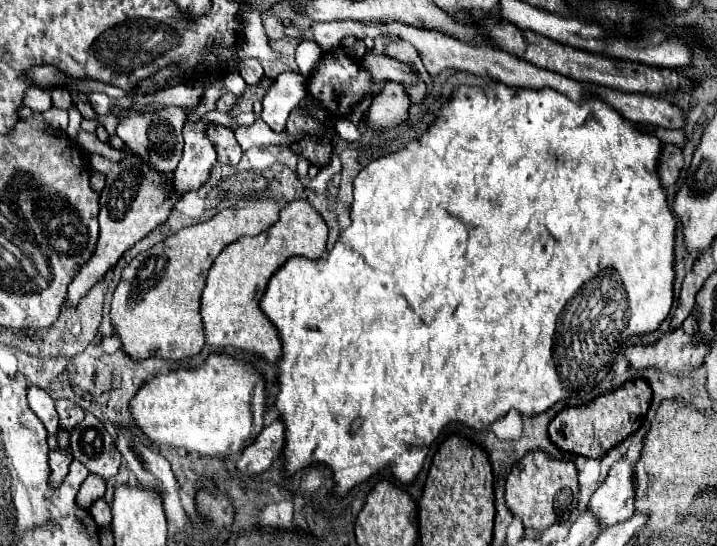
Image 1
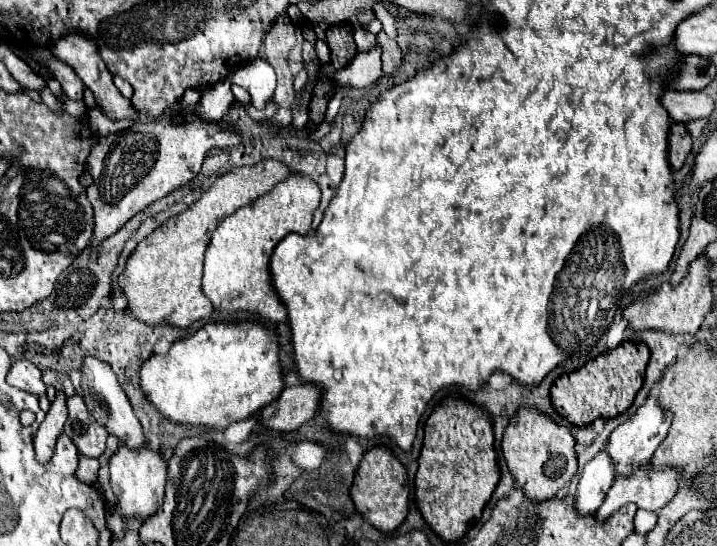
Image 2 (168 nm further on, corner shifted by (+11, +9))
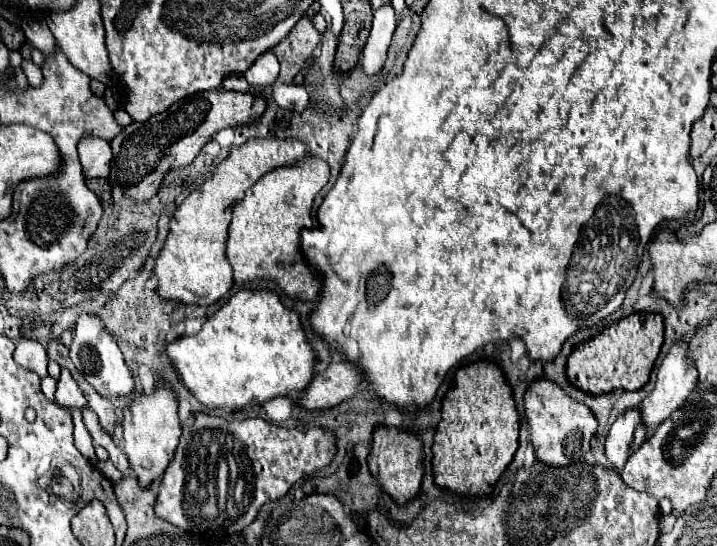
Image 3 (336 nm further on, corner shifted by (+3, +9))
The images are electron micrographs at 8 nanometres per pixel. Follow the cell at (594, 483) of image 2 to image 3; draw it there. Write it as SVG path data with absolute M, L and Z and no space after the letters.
M627 408L617 416L613 422L607 440L605 440L605 454L607 454L607 468L621 470L627 458L647 440L647 428L643 424L643 416L639 408Z

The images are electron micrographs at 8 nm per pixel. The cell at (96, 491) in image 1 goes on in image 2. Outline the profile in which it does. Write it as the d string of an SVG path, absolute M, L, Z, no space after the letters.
M81 456L79 466L77 466L77 480L81 480L83 484L93 484L97 480L97 472L99 472L99 462L95 458L87 458Z

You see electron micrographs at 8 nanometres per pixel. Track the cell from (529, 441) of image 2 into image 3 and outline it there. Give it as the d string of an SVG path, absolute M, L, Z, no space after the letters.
M533 380L529 390L525 392L525 412L529 420L529 436L535 446L535 456L549 466L565 466L573 460L581 460L589 452L589 442L597 432L597 418L595 414L579 400L567 396L567 392L553 380Z

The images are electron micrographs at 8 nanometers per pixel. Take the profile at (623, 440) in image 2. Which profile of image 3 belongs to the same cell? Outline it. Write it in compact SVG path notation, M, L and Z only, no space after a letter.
M673 342L673 346L669 348L669 354L665 356L665 360L659 366L659 374L657 374L657 384L653 388L653 392L643 400L641 404L641 412L643 412L643 420L645 426L649 428L649 432L653 432L663 420L667 420L677 408L681 408L681 404L685 404L685 400L689 398L691 390L697 384L697 368L693 368L693 362L687 358L687 342Z

